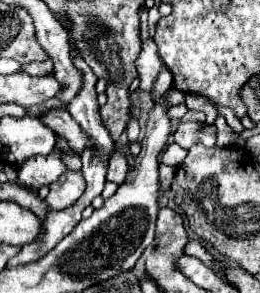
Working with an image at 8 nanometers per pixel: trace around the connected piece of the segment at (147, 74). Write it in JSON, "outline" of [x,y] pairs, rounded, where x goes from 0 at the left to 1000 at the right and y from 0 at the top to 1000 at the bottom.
{"outline":[[[588,137],[542,150],[542,184],[527,191],[527,246],[542,273],[542,307],[588,334],[588,287],[627,232],[627,212],[604,191],[604,157]]]}

